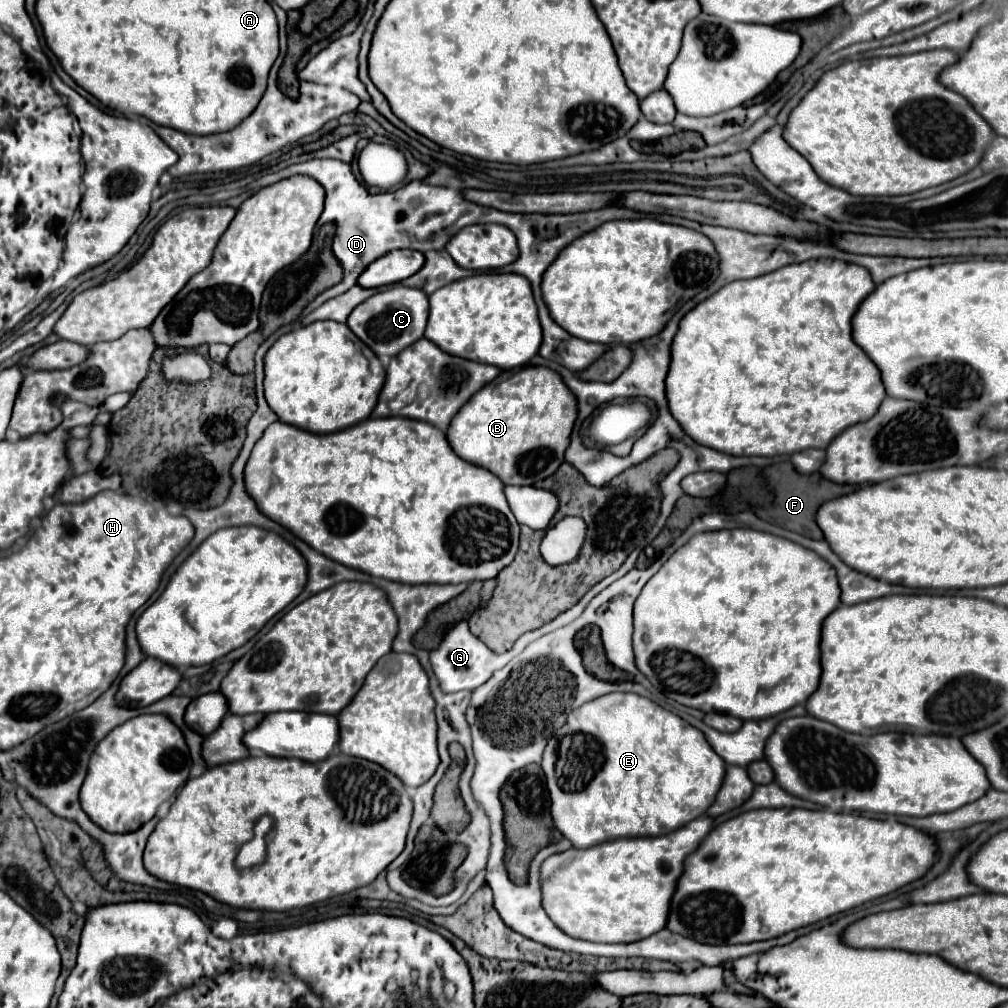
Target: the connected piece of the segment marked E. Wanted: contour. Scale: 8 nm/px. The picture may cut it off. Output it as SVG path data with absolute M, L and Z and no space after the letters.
M609 693L609 695L597 697L593 701L587 701L581 707L573 709L567 715L565 725L561 729L557 729L557 733L553 733L553 737L549 739L549 743L543 751L541 767L543 767L543 773L545 773L545 783L547 783L547 789L549 789L549 797L551 797L553 823L561 831L561 835L567 837L573 843L573 847L579 847L579 849L593 847L593 845L599 845L603 841L611 841L611 839L619 839L619 837L665 835L665 833L675 831L677 827L683 827L685 823L693 821L695 817L699 817L707 811L707 807L715 801L715 795L717 795L717 791L721 787L721 781L723 781L723 775L725 775L725 761L721 761L721 757L717 757L717 753L713 753L713 749L709 747L709 743L705 741L705 737L699 729L695 729L693 725L689 725L681 717L673 715L671 711L659 707L651 699L641 697L637 693Z

